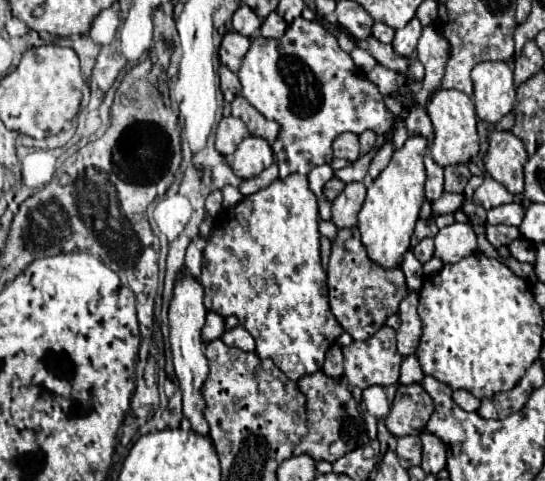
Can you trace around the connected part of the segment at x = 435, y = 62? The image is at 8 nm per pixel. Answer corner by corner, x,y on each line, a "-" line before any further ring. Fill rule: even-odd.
423,28
423,34
417,44
417,60
425,66
425,78
415,92
415,100
419,104
425,104
427,96
441,86
445,64
449,60
449,50
449,42
435,28

